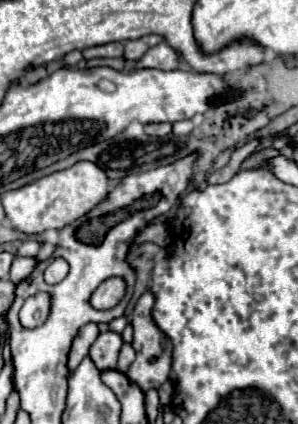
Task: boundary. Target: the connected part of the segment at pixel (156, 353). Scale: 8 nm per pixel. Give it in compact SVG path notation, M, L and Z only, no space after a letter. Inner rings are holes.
M146 292L140 296L136 308L134 308L134 314L132 314L132 326L134 326L134 350L136 350L136 360L132 362L132 366L128 368L128 378L132 378L132 382L136 382L142 392L148 392L150 388L160 388L166 380L168 380L168 374L170 374L170 368L172 368L172 342L166 334L160 332L160 328L152 322L152 294Z

